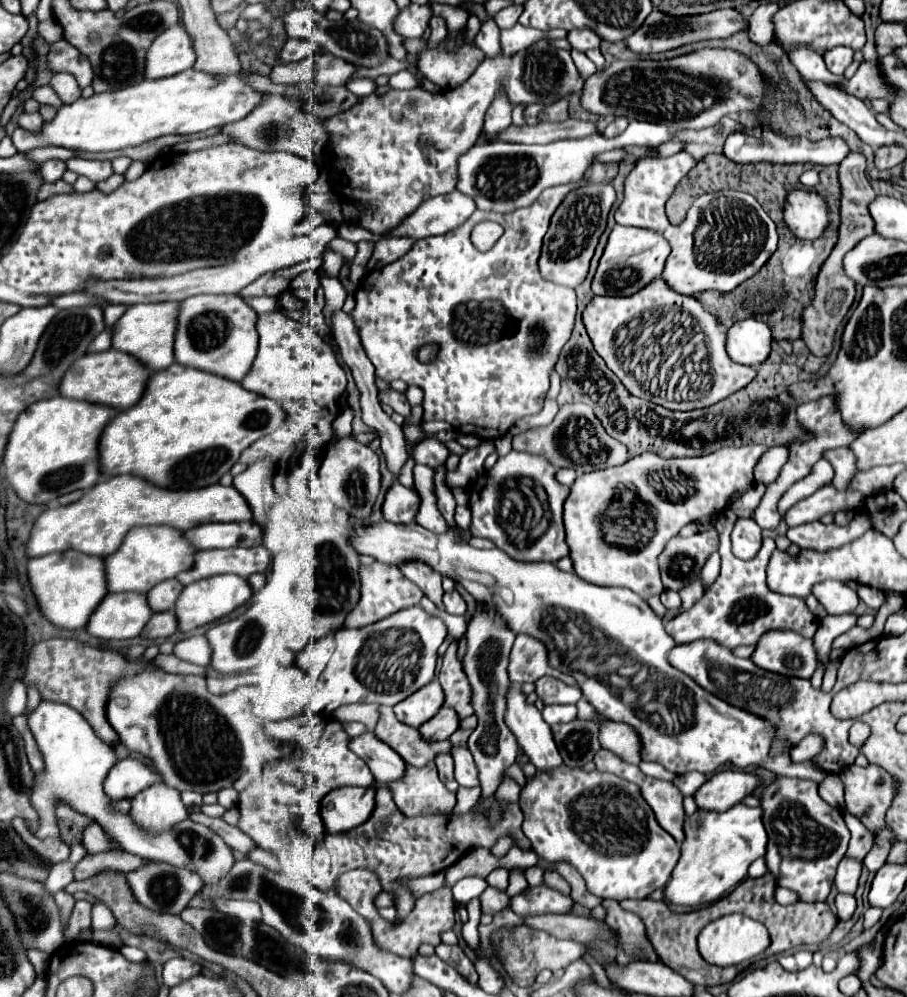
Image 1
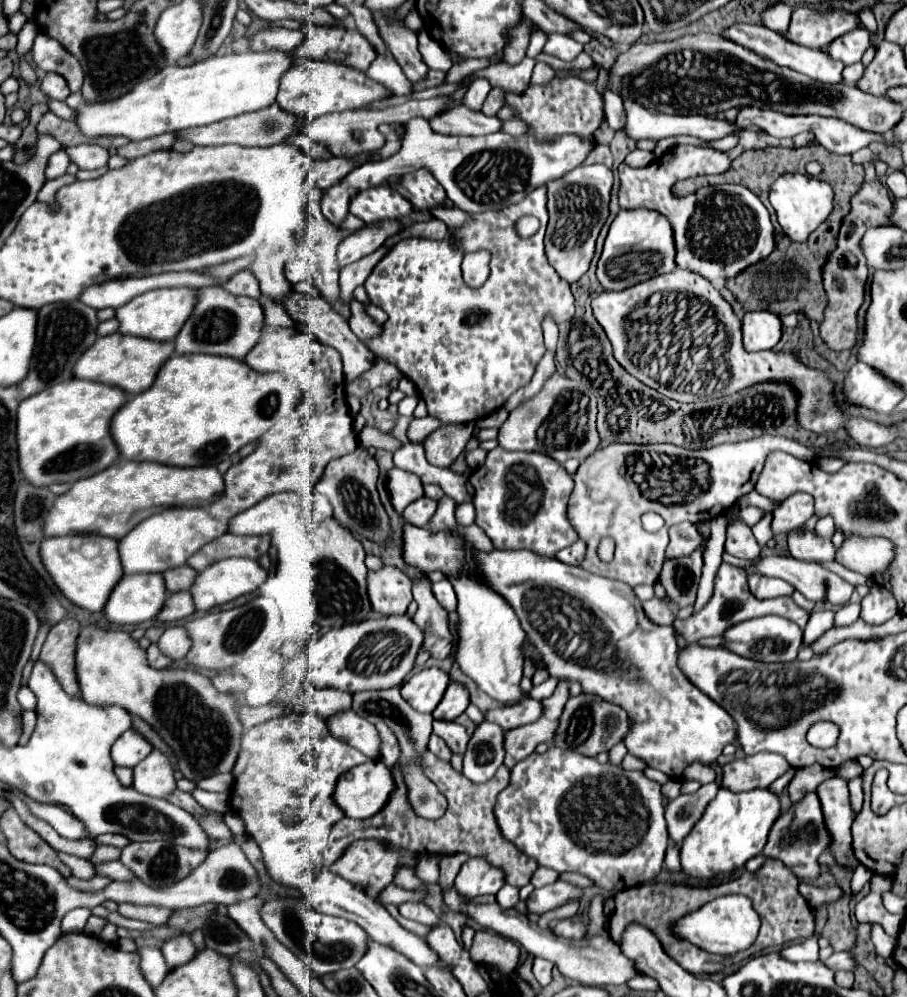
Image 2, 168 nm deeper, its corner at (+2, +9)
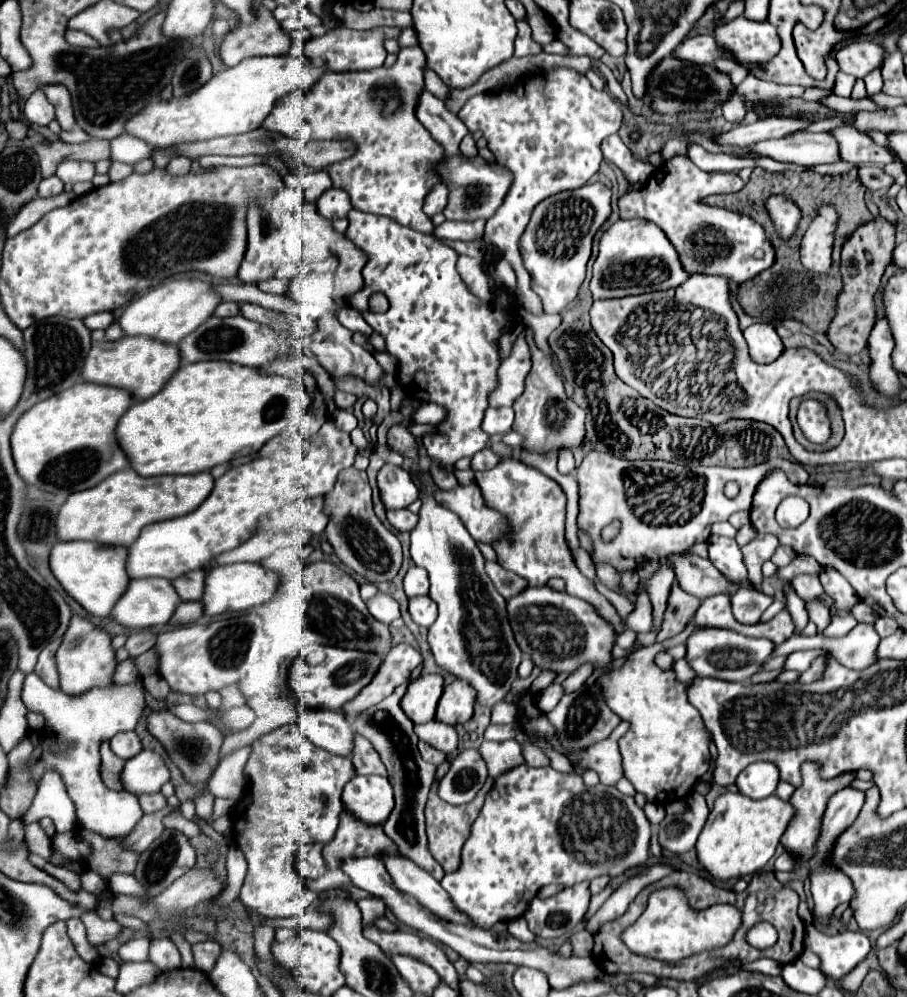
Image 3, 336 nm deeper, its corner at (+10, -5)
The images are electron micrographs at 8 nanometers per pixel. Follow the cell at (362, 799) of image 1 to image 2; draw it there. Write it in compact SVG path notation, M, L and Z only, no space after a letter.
M367 760L339 778L335 802L347 818L371 818L395 790L391 770L381 760Z

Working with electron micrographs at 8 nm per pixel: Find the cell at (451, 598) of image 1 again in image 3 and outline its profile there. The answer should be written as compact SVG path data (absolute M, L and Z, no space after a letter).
M415 596L409 600L409 612L411 618L419 626L431 626L437 618L437 606L429 596Z

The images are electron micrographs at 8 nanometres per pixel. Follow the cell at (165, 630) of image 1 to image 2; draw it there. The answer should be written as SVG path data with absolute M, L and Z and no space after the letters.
M175 592L167 598L167 602L157 618L163 622L175 622L175 620L189 618L193 612L195 612L195 606L193 606L191 594L189 592Z

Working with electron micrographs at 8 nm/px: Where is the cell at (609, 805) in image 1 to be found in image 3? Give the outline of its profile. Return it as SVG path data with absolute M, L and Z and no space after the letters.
M527 764L517 766L495 778L493 790L487 794L485 806L471 828L471 838L463 846L461 866L457 872L445 874L441 886L449 892L459 910L469 914L481 928L519 918L525 914L531 898L545 884L561 884L565 888L575 886L597 876L619 878L631 868L647 864L651 852L651 822L643 808L639 808L633 796L623 796L617 788L597 786L587 788L577 772L563 774L545 768L531 768Z

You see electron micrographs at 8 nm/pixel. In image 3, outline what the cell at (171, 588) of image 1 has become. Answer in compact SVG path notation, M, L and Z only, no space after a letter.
M195 570L185 576L179 576L171 584L183 602L201 600L203 586L205 586L205 570Z

